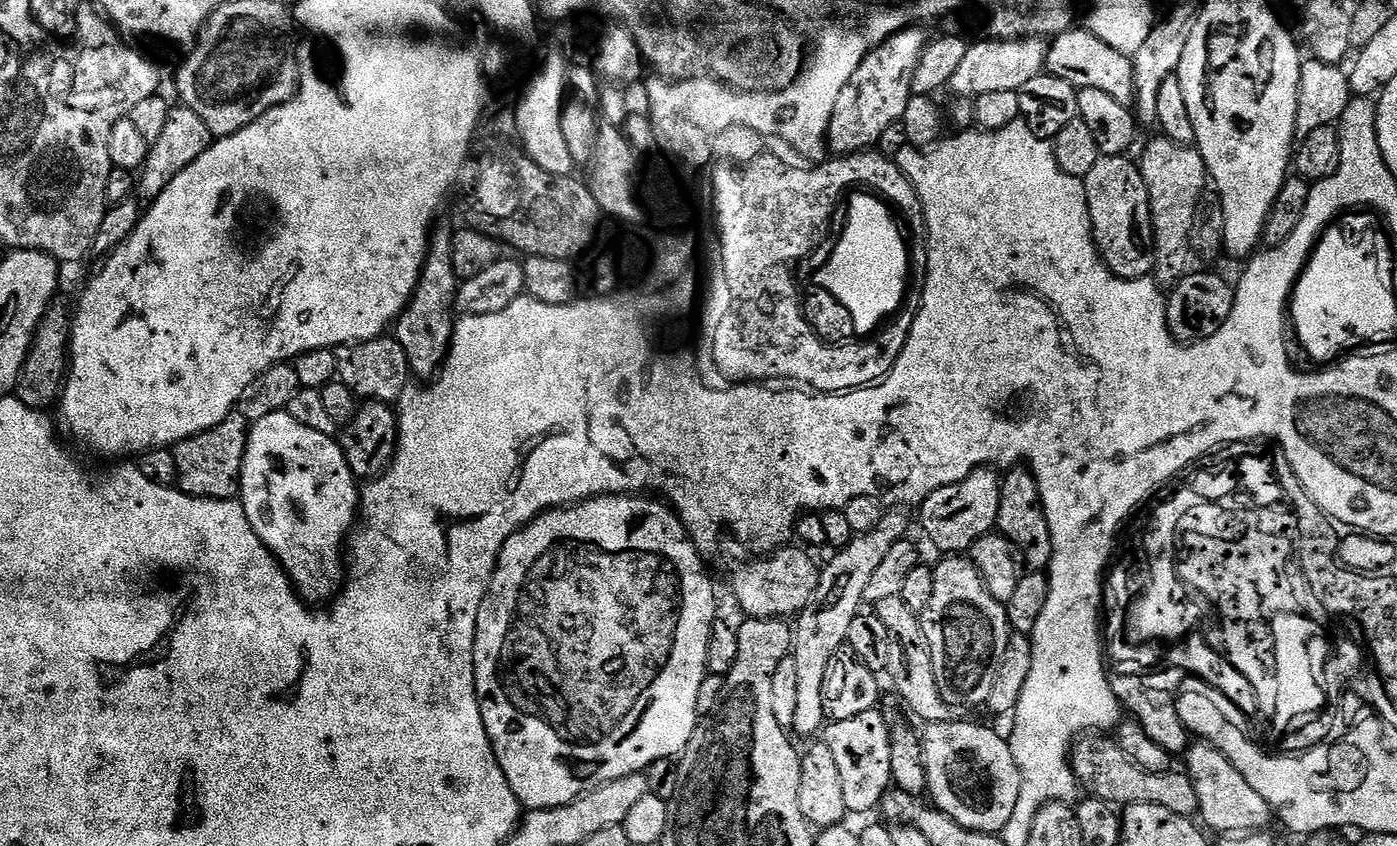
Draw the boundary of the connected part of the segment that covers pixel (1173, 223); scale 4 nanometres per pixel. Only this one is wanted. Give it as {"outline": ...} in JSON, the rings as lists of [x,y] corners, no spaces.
{"outline":[[[1163,134],[1157,137],[1157,140],[1152,140],[1145,146],[1144,157],[1139,157],[1138,163],[1142,178],[1146,182],[1146,190],[1150,194],[1152,229],[1156,231],[1154,276],[1161,285],[1172,286],[1183,280],[1189,271],[1188,259],[1193,259],[1194,256],[1192,231],[1196,211],[1210,177],[1199,148],[1190,144],[1179,144]]]}

